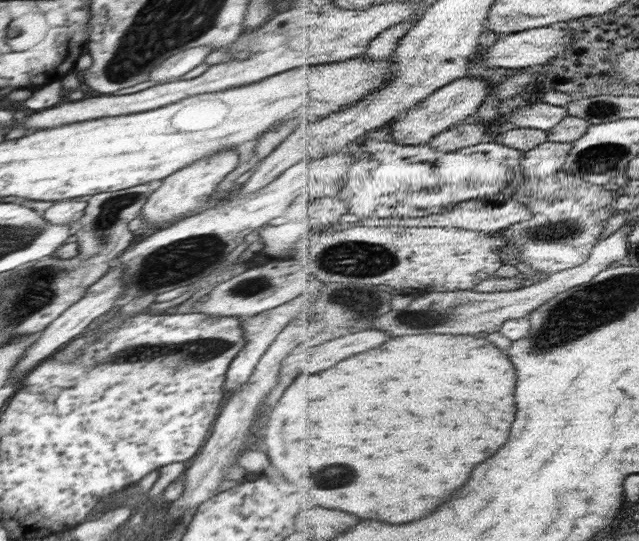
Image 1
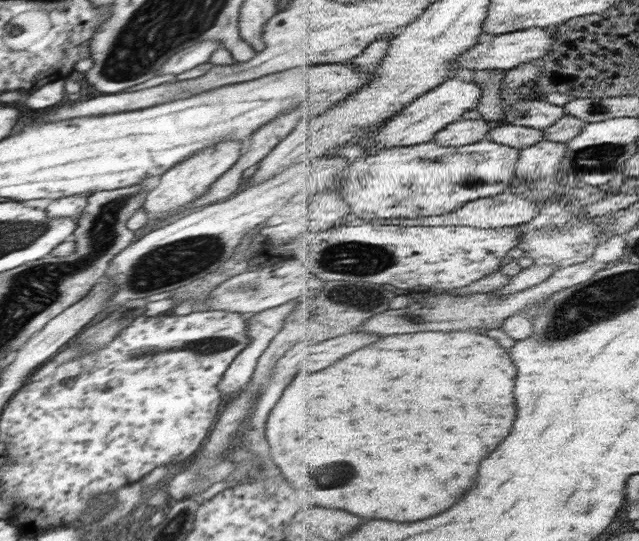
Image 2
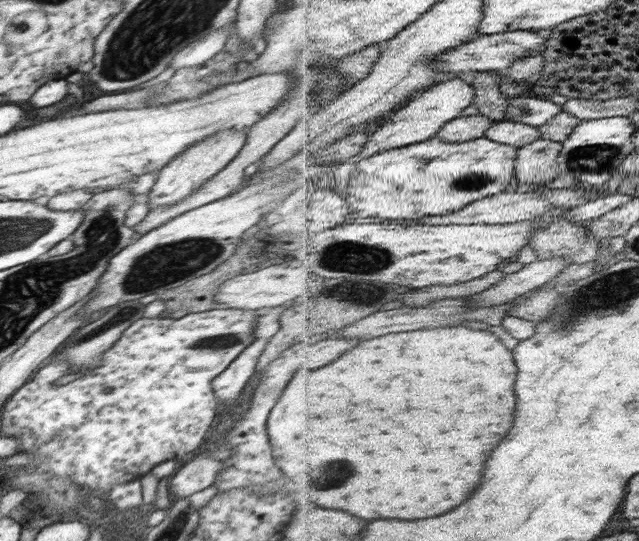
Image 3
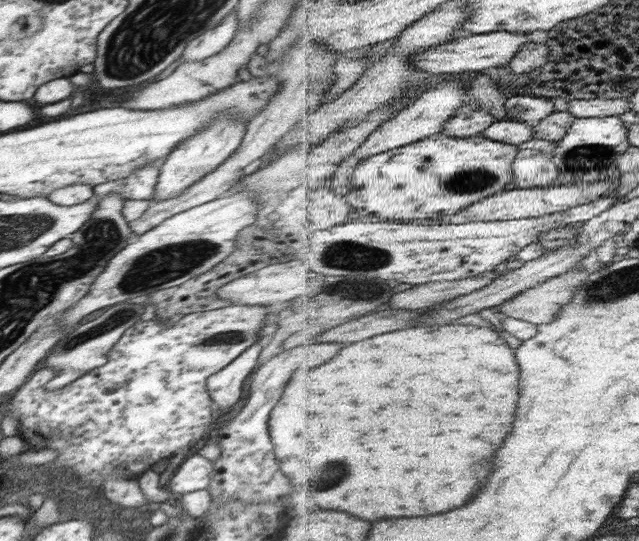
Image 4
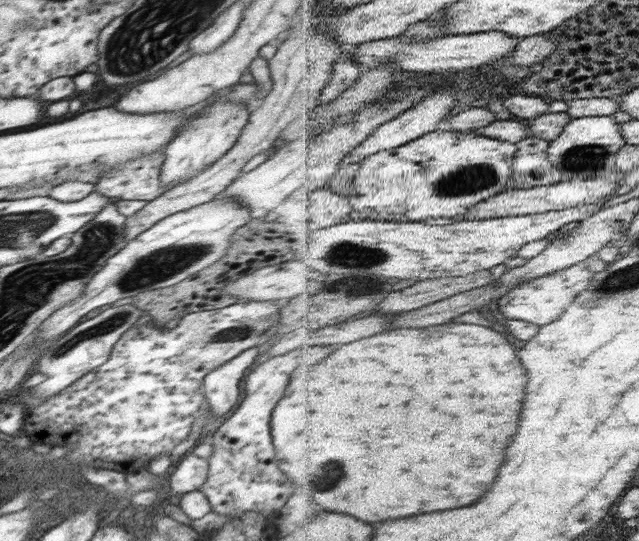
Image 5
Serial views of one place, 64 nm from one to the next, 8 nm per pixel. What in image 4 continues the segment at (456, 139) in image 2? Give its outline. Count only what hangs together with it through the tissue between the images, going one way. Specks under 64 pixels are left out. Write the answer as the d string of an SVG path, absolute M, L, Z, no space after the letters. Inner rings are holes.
M481 108L478 111L468 111L452 117L445 126L444 132L454 137L470 137L483 134L498 119L492 111Z

